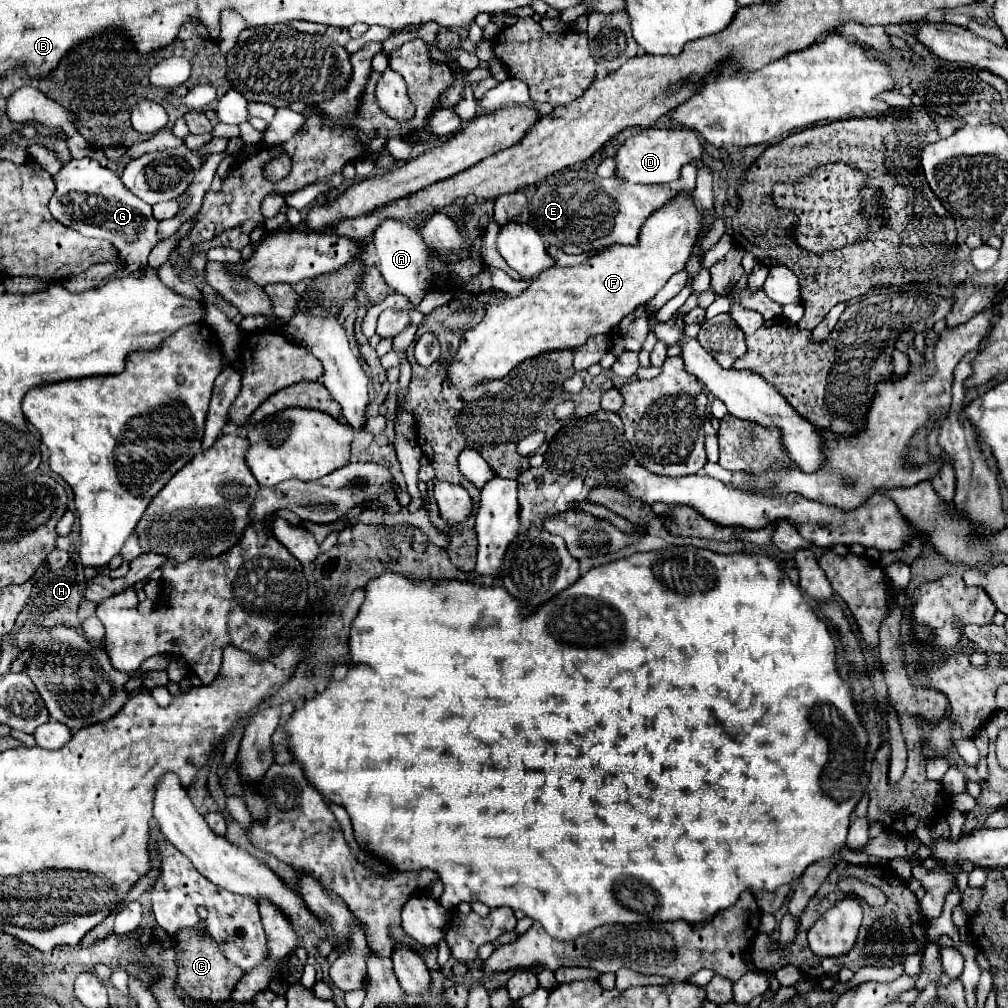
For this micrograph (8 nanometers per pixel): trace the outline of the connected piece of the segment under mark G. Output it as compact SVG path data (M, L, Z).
M90 157L72 159L54 175L56 191L50 199L50 213L62 225L82 233L84 237L96 237L110 241L122 259L126 271L136 273L148 267L150 251L164 239L158 233L158 221L152 215L152 207L126 189L120 175L108 167L102 167Z

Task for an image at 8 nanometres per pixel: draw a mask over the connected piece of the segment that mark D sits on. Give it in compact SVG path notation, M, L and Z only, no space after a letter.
M646 129L642 133L636 133L632 137L626 139L626 143L618 149L616 153L616 175L620 175L622 179L630 181L630 183L670 183L676 181L680 177L680 169L686 163L696 163L704 157L704 145L698 139L698 135L690 129Z

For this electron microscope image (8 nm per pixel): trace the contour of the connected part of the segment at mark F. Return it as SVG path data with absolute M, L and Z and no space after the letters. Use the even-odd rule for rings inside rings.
M678 193L646 219L636 245L610 245L600 253L592 255L586 263L580 263L576 267L546 269L542 271L542 275L532 279L532 285L522 295L506 297L502 301L492 299L488 303L488 313L482 319L482 323L478 323L474 329L462 335L460 349L448 369L450 381L460 389L468 389L482 381L506 377L510 369L514 369L518 363L526 359L536 357L538 353L554 349L578 349L586 343L590 335L612 331L626 315L632 315L638 307L646 305L674 273L686 267L686 261L694 253L696 241L700 239L702 229L706 227L708 217L700 215L692 193Z

